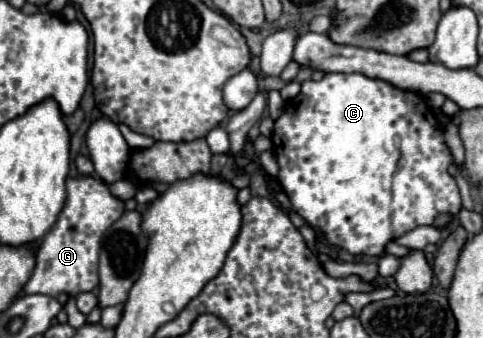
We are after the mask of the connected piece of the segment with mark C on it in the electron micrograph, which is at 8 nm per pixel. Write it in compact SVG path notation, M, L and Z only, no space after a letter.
M353 73L353 75L325 75L319 81L305 81L301 85L303 91L299 91L299 95L293 99L295 105L289 103L289 119L287 121L275 121L275 129L273 129L273 149L275 151L283 151L283 153L275 153L277 163L279 163L279 183L283 185L293 209L305 219L305 223L309 223L311 227L321 231L321 243L327 247L339 247L355 257L365 255L365 257L385 257L387 255L387 243L403 237L405 233L413 231L419 225L433 225L435 219L439 215L451 215L451 219L457 217L459 209L461 209L461 195L459 195L459 187L455 183L455 179L447 173L449 165L453 163L453 155L445 143L443 137L443 127L439 127L439 119L433 113L433 109L427 105L427 101L421 99L419 93L413 91L401 91L385 81L377 81L377 79L369 79L365 75Z

